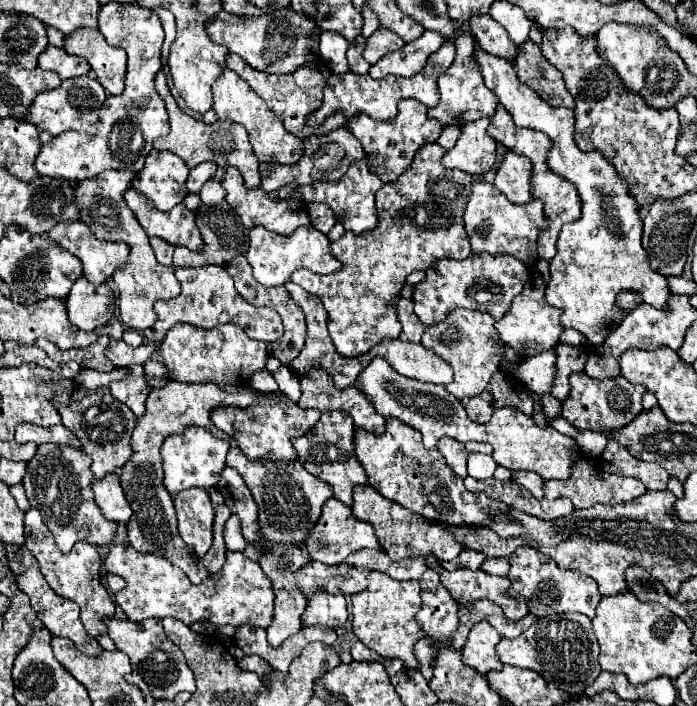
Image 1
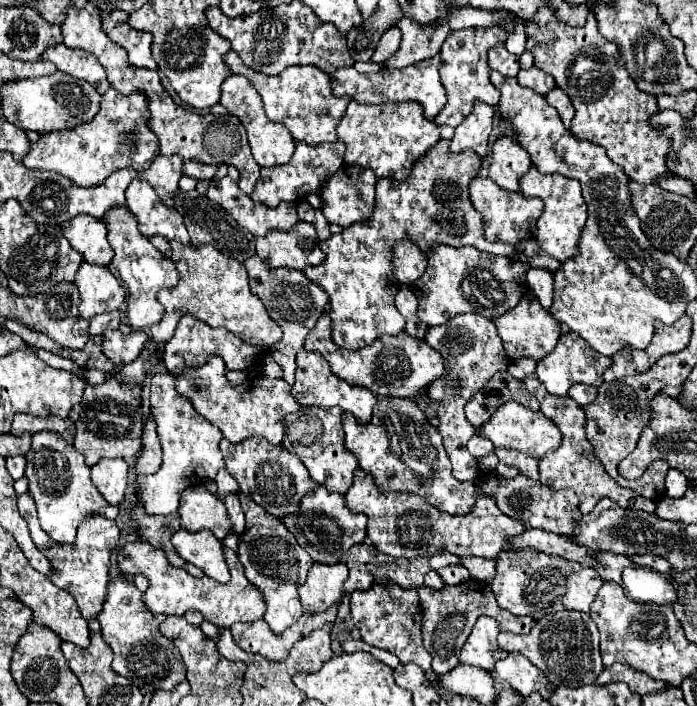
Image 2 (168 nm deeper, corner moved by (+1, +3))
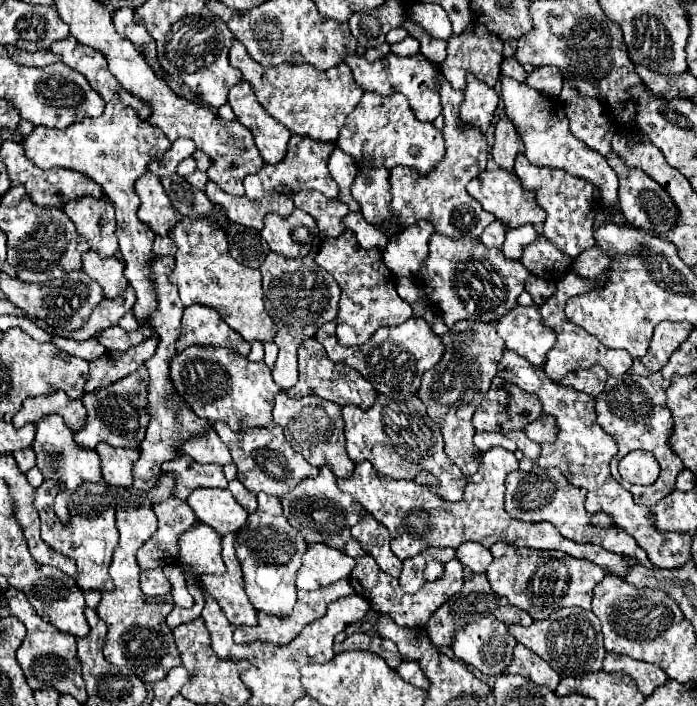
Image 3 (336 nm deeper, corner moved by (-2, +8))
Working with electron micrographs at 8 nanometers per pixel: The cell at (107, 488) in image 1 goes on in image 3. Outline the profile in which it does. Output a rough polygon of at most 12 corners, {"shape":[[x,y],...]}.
{"shape":[[99,442],[105,482],[117,488],[133,484],[131,466],[137,448],[113,448]]}

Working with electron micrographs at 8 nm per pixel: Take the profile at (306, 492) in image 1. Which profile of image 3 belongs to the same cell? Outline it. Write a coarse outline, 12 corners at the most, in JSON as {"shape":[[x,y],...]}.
{"shape":[[213,422],[255,494],[283,496],[319,474],[281,426],[233,432]]}

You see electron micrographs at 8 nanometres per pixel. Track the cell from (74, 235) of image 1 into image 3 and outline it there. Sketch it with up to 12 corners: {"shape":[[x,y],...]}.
{"shape":[[75,198],[63,212],[101,256],[117,252],[107,198]]}

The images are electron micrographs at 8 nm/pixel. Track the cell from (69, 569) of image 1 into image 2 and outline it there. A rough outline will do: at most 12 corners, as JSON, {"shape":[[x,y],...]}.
{"shape":[[18,497],[32,541],[52,563],[48,579],[76,599],[86,621],[106,599],[120,529],[92,515],[74,545],[52,543],[34,499]]}

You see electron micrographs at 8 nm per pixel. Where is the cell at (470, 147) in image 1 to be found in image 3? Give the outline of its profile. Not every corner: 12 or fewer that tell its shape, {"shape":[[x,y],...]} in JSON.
{"shape":[[469,74],[461,120],[487,132],[497,92]]}

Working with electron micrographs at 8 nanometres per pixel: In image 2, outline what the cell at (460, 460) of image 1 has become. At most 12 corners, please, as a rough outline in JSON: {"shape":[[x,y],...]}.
{"shape":[[462,313],[424,341],[444,357],[428,387],[454,477],[474,481],[464,405],[510,359],[492,319]]}

